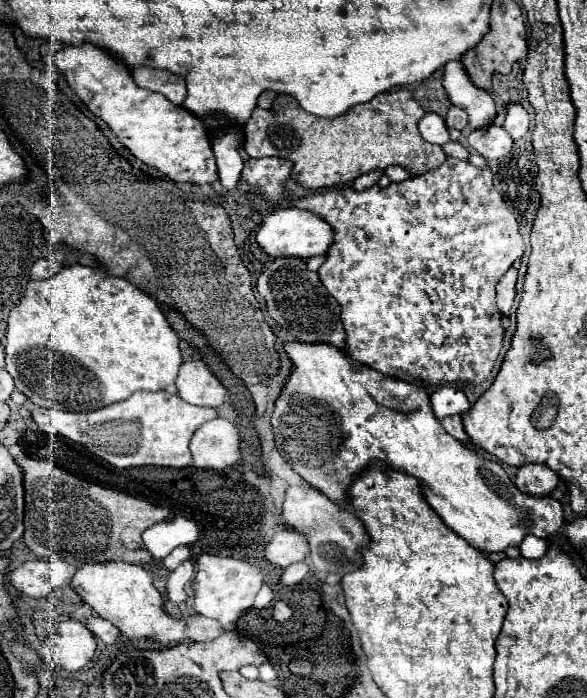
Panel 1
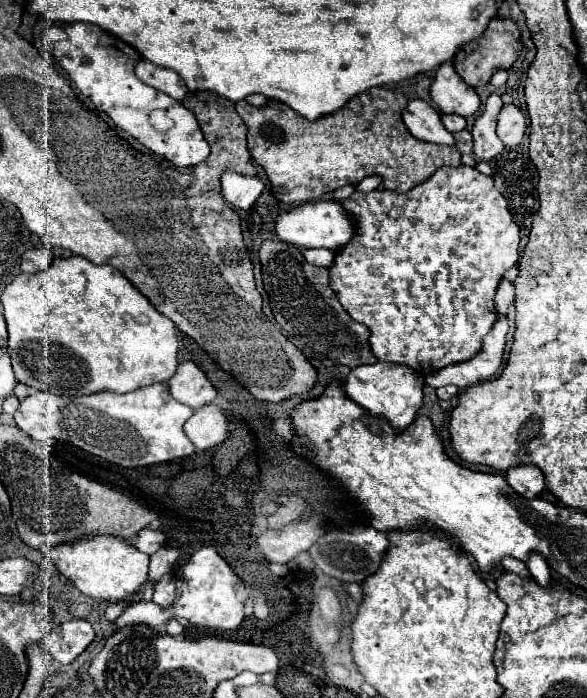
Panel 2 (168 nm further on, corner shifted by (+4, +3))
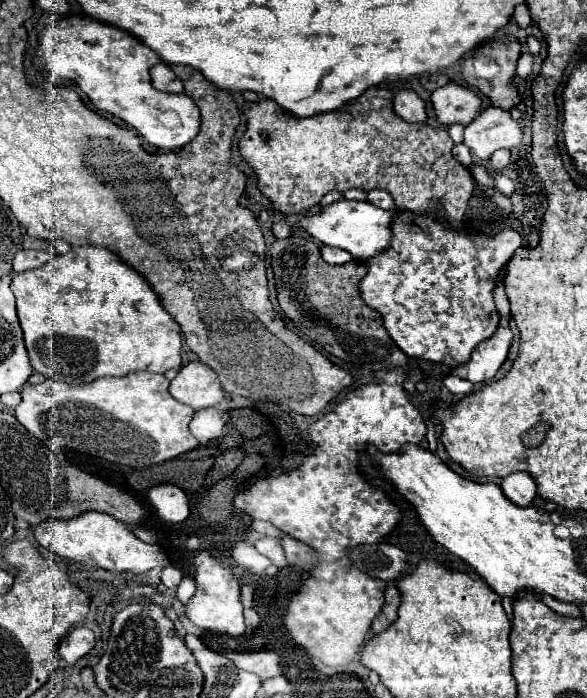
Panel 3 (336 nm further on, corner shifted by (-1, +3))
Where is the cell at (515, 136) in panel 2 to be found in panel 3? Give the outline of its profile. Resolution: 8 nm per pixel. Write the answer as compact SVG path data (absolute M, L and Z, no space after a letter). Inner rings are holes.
M485 108L467 128L465 144L479 160L489 160L499 148L513 148L521 142L521 128L507 110Z

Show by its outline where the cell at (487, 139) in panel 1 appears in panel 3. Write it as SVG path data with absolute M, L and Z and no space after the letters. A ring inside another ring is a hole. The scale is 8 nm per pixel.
M497 150L497 152L491 156L489 162L491 162L493 168L501 170L501 168L505 168L505 166L511 162L511 152L509 152L509 150Z

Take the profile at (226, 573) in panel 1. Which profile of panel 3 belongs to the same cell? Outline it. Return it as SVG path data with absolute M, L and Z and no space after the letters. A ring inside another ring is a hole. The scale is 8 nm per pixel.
M201 552L195 558L193 566L195 566L197 594L185 606L185 616L201 628L207 628L207 630L213 630L213 632L225 632L229 636L241 636L243 630L245 630L243 606L241 606L241 600L239 600L239 582L233 576L231 568L223 566L209 552Z

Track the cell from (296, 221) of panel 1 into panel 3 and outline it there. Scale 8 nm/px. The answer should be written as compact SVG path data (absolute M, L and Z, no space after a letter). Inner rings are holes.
M339 200L339 202L325 206L315 216L303 216L301 228L305 232L309 232L321 244L343 248L355 260L369 260L375 254L381 254L385 250L385 246L391 246L391 220L393 218L395 218L393 212L381 210L369 202Z

